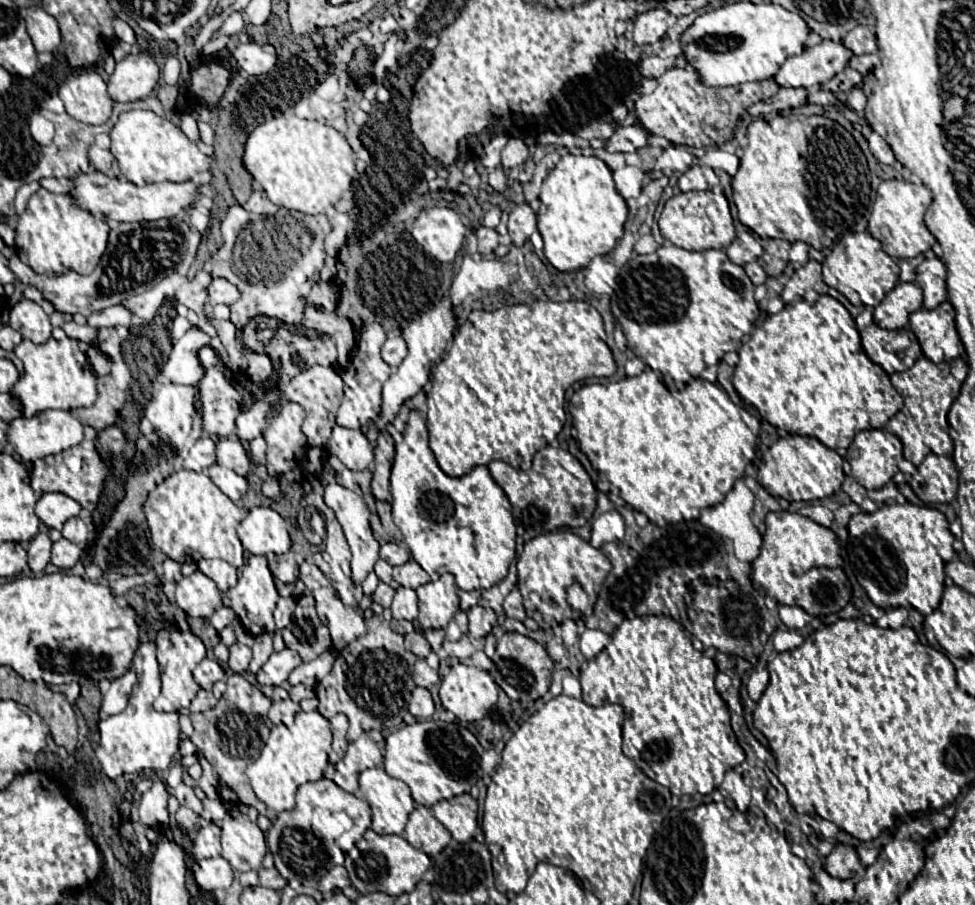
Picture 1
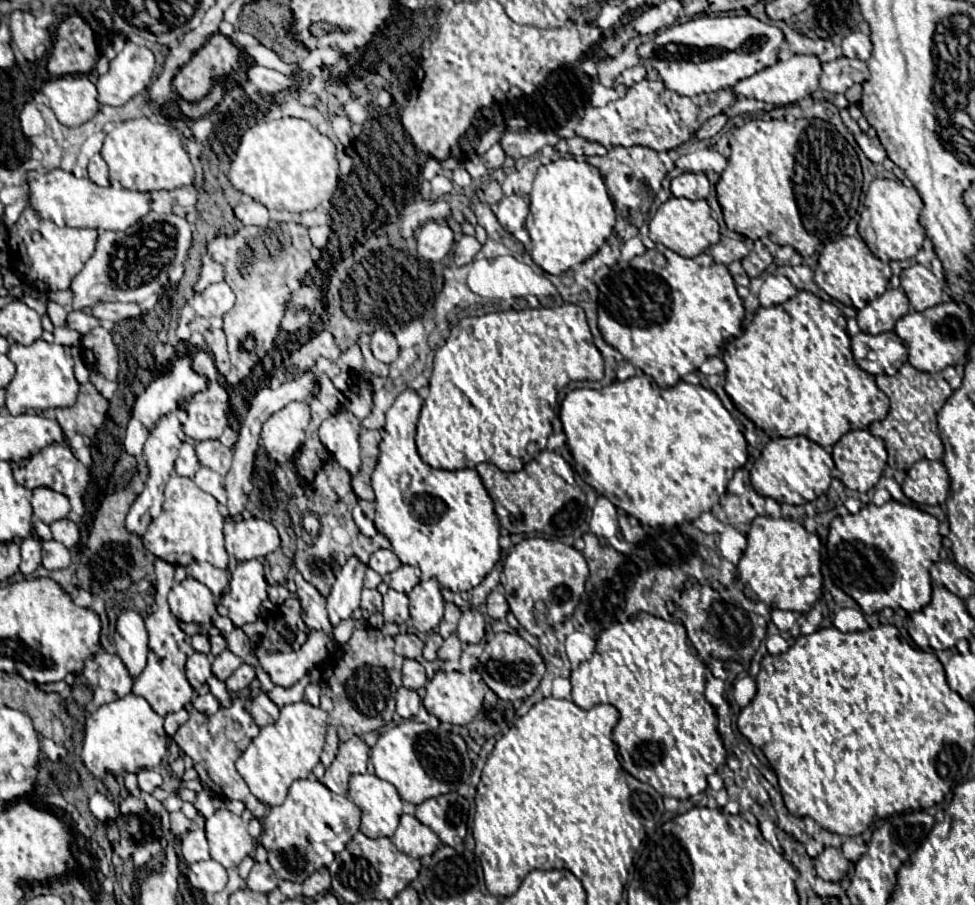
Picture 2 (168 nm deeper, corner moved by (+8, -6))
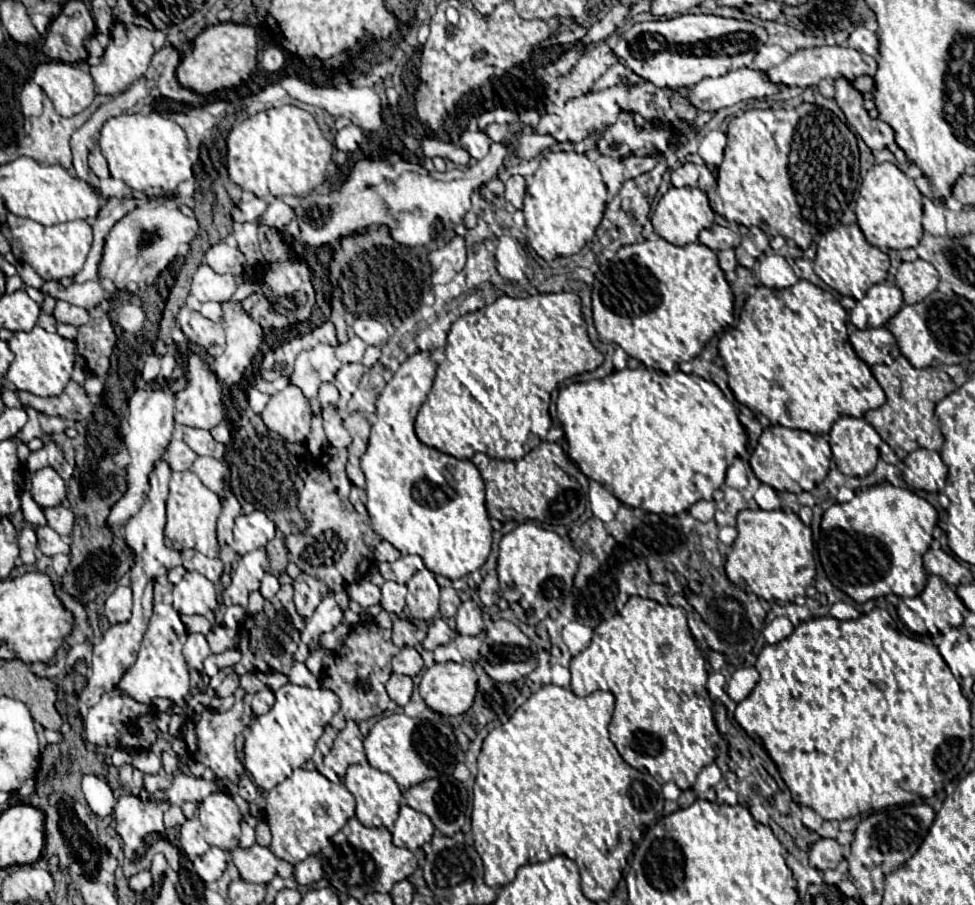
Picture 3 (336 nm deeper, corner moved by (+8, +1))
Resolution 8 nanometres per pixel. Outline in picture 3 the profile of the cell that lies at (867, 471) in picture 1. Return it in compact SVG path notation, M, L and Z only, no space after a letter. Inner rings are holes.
M839 417L829 433L833 459L841 473L849 477L867 477L879 461L879 433L861 417Z

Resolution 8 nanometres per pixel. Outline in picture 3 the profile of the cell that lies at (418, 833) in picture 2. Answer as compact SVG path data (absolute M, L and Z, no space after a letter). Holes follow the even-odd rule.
M403 805L391 835L397 847L407 847L409 851L417 851L419 847L431 841L433 831L435 827L427 815L411 809L409 805Z

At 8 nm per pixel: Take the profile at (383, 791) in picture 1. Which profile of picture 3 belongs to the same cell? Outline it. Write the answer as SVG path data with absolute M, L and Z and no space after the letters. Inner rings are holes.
M351 765L345 787L357 801L357 819L365 827L391 827L401 805L401 791L395 779L371 765Z

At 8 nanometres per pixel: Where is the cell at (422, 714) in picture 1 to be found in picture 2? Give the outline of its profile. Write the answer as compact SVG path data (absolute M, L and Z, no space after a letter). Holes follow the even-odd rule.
M403 686L399 688L395 702L397 702L395 710L397 710L397 714L401 718L413 718L413 716L417 716L419 706L421 706L421 698L417 696L417 692L409 690L409 688L403 688Z

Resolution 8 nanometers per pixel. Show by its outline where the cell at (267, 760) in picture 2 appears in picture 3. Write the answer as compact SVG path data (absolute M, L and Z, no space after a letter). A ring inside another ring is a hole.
M283 685L275 691L275 705L269 713L259 715L249 727L243 745L243 763L251 773L253 783L265 791L271 791L275 785L283 783L293 769L303 767L315 751L317 739L323 735L325 725L339 709L339 699L333 691L309 689L299 685Z

